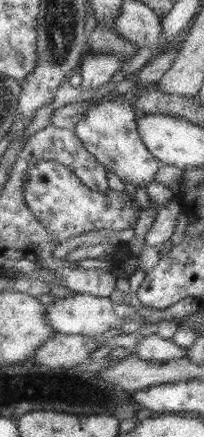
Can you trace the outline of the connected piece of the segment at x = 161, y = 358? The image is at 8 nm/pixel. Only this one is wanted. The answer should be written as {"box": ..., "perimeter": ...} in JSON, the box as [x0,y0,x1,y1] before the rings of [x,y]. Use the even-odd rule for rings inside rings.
{"box":[133,334,186,363],"perimeter":[[[153,334],[146,335],[146,337],[142,337],[138,341],[133,355],[143,360],[166,363],[184,358],[186,356],[186,348],[180,348],[171,340],[162,339],[160,335]]]}

